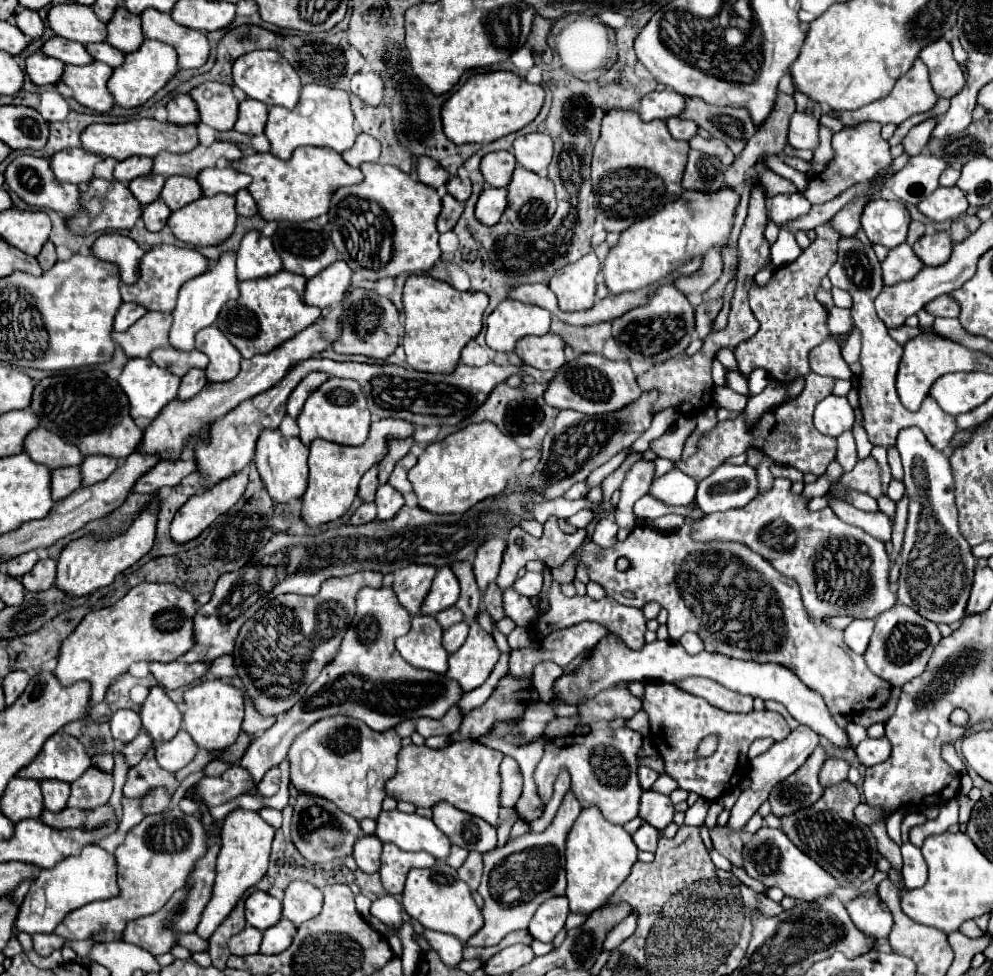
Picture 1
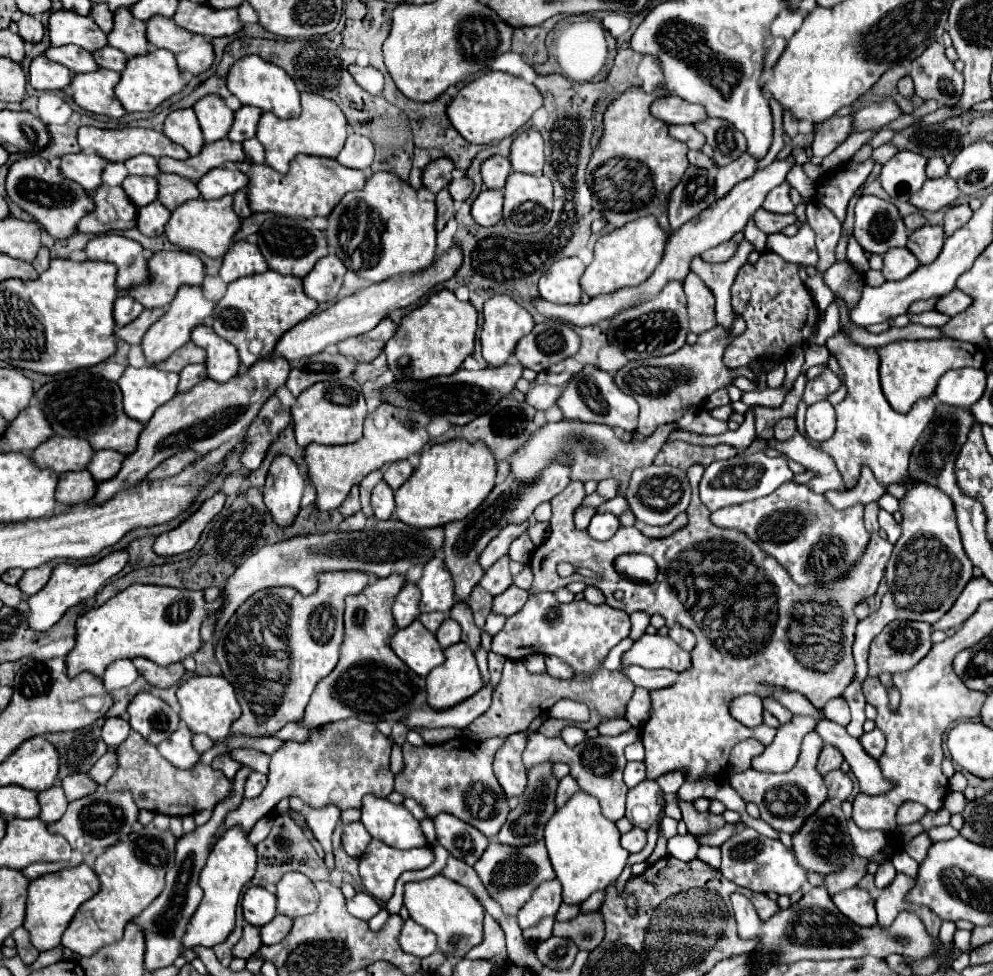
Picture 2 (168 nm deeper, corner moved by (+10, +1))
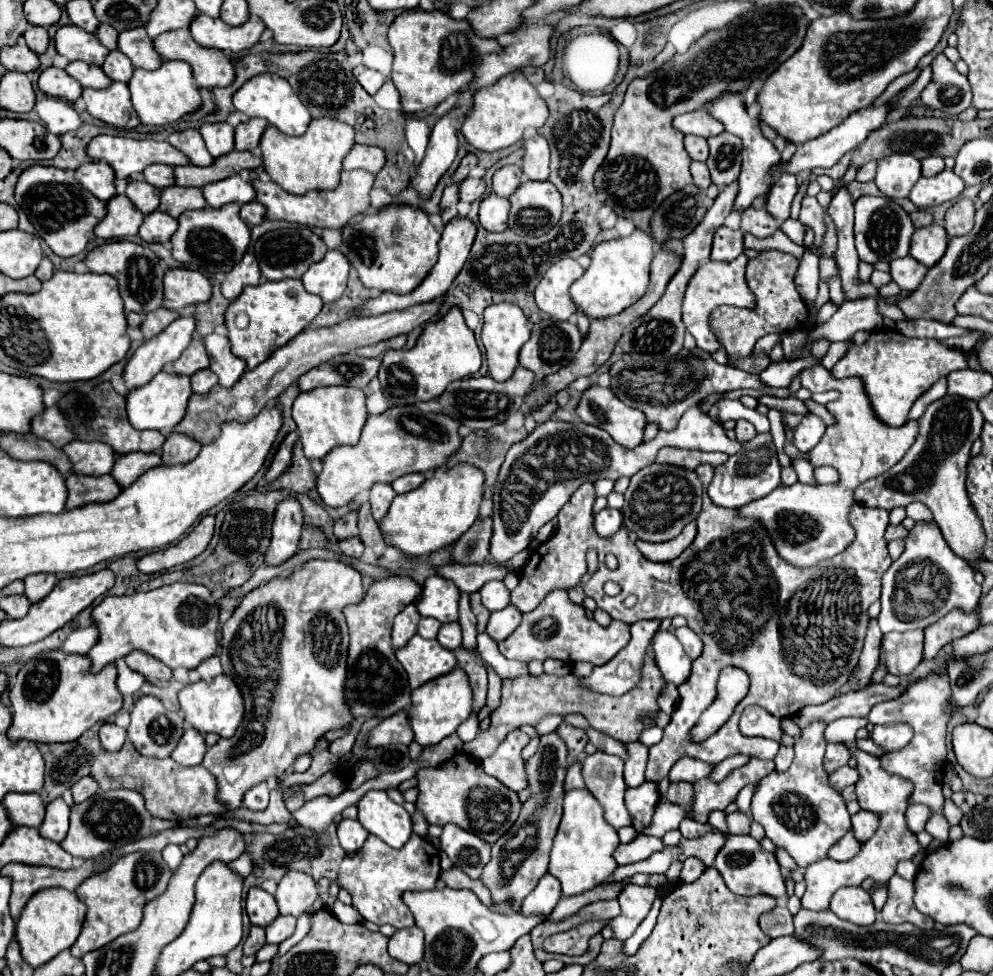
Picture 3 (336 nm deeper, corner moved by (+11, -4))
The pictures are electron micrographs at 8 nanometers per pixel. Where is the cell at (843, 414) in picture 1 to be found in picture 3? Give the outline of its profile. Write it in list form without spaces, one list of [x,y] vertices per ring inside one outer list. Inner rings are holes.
[[[808,413],[802,419],[802,423],[794,429],[794,445],[802,453],[806,453],[806,451],[810,451],[822,439],[824,431],[826,431],[826,423],[818,415]]]

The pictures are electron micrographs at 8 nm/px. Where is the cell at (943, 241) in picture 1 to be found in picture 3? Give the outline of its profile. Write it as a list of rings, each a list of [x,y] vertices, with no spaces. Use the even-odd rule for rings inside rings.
[[[928,225],[916,229],[910,243],[910,255],[926,267],[932,267],[940,261],[948,245],[948,235],[940,225]]]

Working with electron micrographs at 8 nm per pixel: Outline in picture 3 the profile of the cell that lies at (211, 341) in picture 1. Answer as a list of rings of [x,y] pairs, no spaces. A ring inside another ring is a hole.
[[[210,333],[204,337],[204,345],[210,357],[210,371],[216,373],[222,387],[232,387],[246,371],[246,361],[230,351],[230,341],[222,335]]]

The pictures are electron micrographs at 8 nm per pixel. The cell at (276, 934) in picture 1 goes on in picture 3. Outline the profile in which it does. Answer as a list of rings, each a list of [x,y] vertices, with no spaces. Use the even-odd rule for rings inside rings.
[[[276,917],[268,927],[266,927],[266,943],[282,943],[284,939],[288,939],[294,933],[296,927],[296,919],[294,917]]]

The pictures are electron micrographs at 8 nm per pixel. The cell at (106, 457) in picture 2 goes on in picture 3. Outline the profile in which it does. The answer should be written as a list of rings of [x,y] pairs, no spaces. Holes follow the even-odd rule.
[[[128,453],[128,455],[118,455],[112,467],[112,477],[118,481],[118,485],[124,489],[128,487],[132,481],[136,481],[144,471],[158,467],[160,455],[158,453]]]

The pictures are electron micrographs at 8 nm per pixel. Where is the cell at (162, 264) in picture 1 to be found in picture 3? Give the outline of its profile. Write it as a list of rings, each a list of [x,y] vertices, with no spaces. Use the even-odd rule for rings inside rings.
[[[186,267],[168,269],[164,275],[164,301],[162,307],[182,311],[186,305],[208,301],[212,287],[206,275]]]

